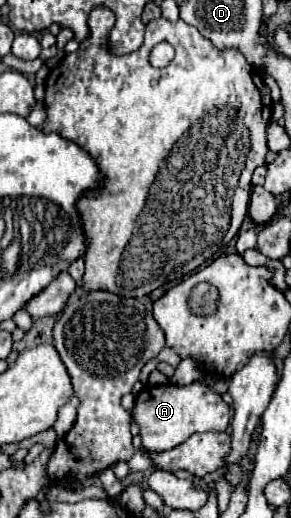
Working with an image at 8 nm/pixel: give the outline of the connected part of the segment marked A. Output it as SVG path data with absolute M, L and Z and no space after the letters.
M194 381L190 385L146 385L130 411L132 421L140 427L142 447L150 453L164 453L184 443L194 433L226 431L230 425L230 407L216 391L208 391L208 385Z

